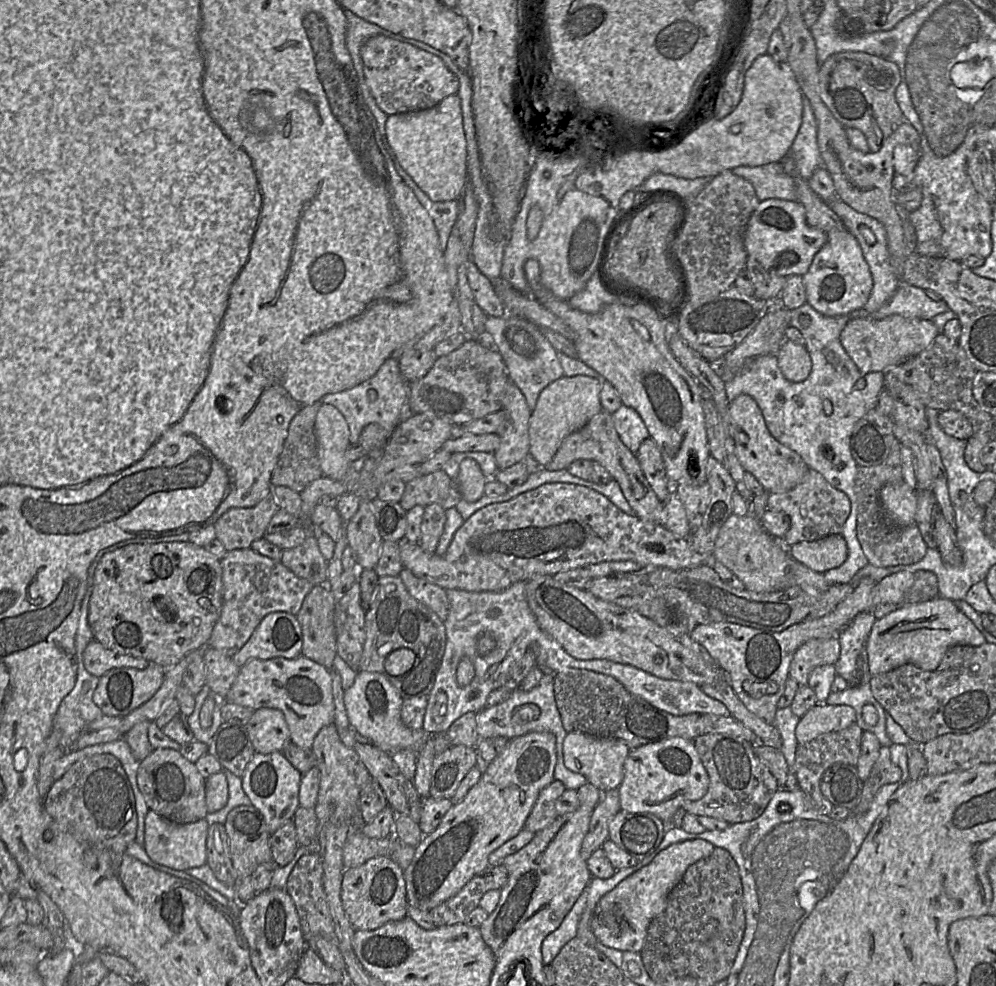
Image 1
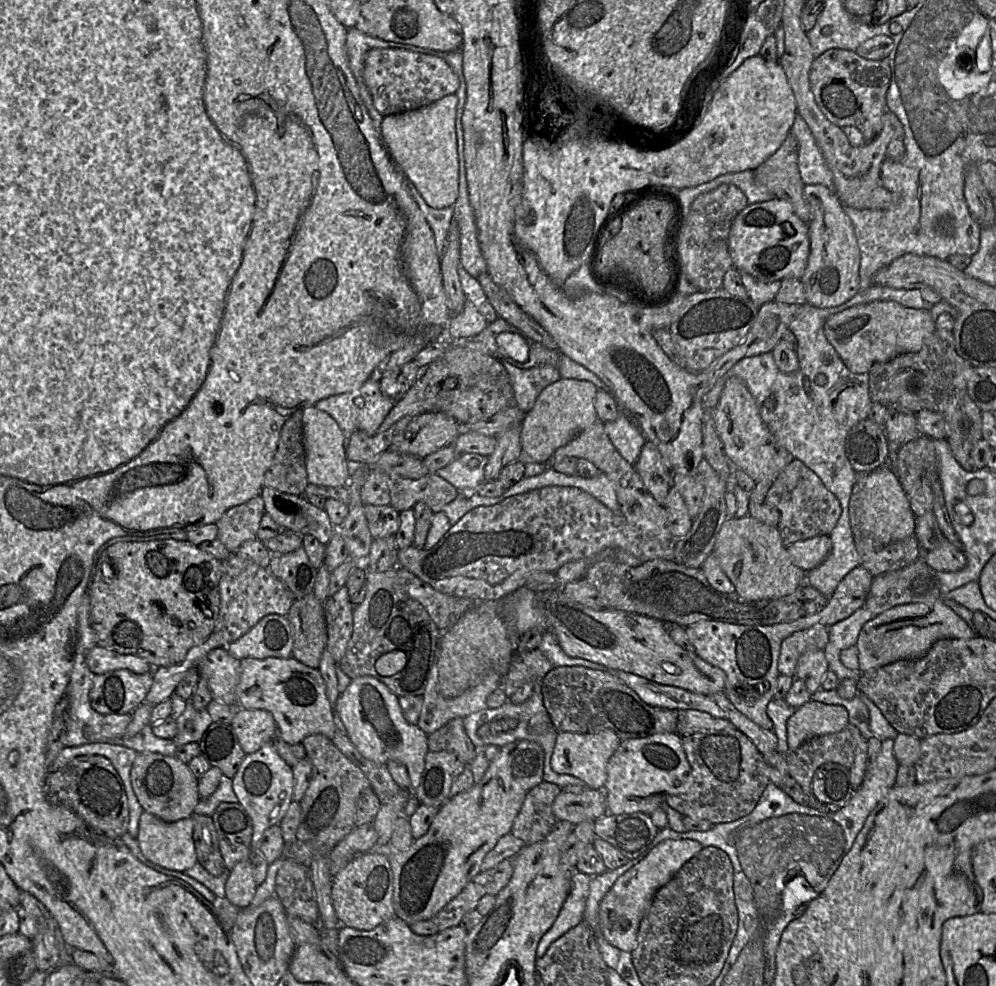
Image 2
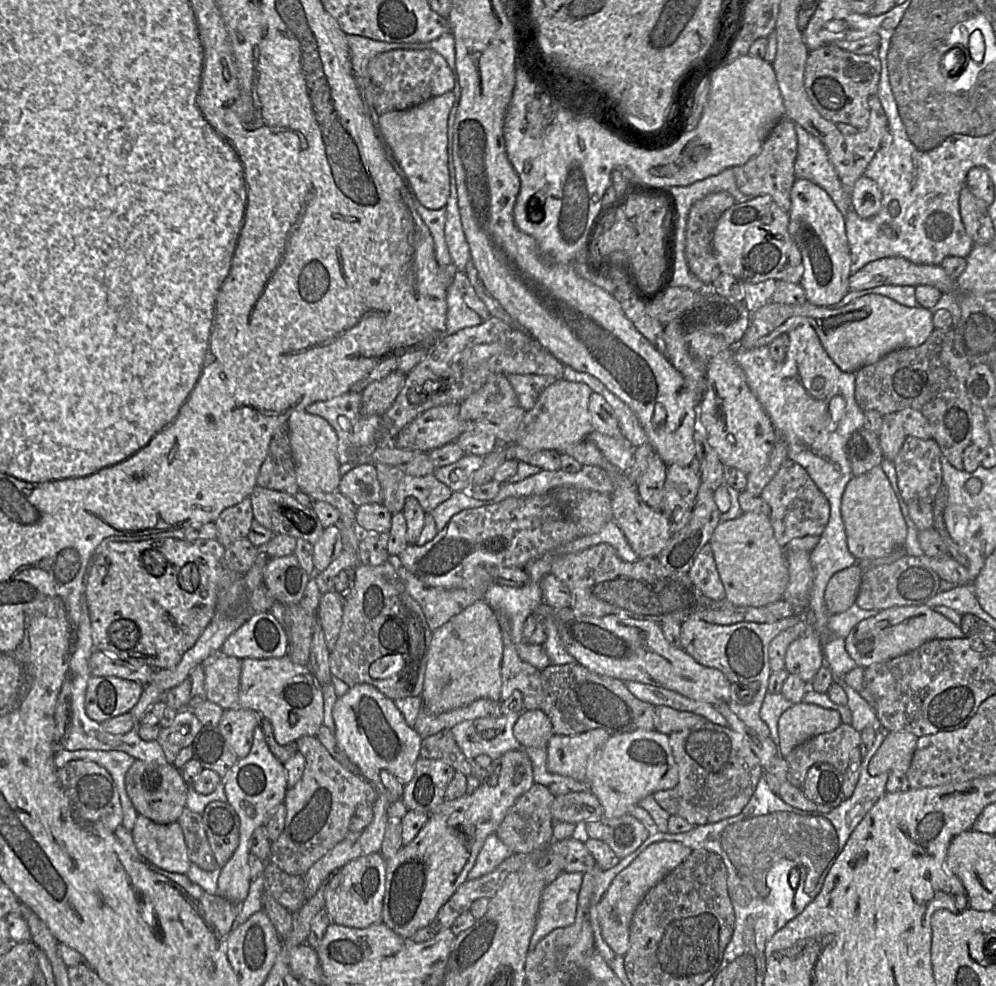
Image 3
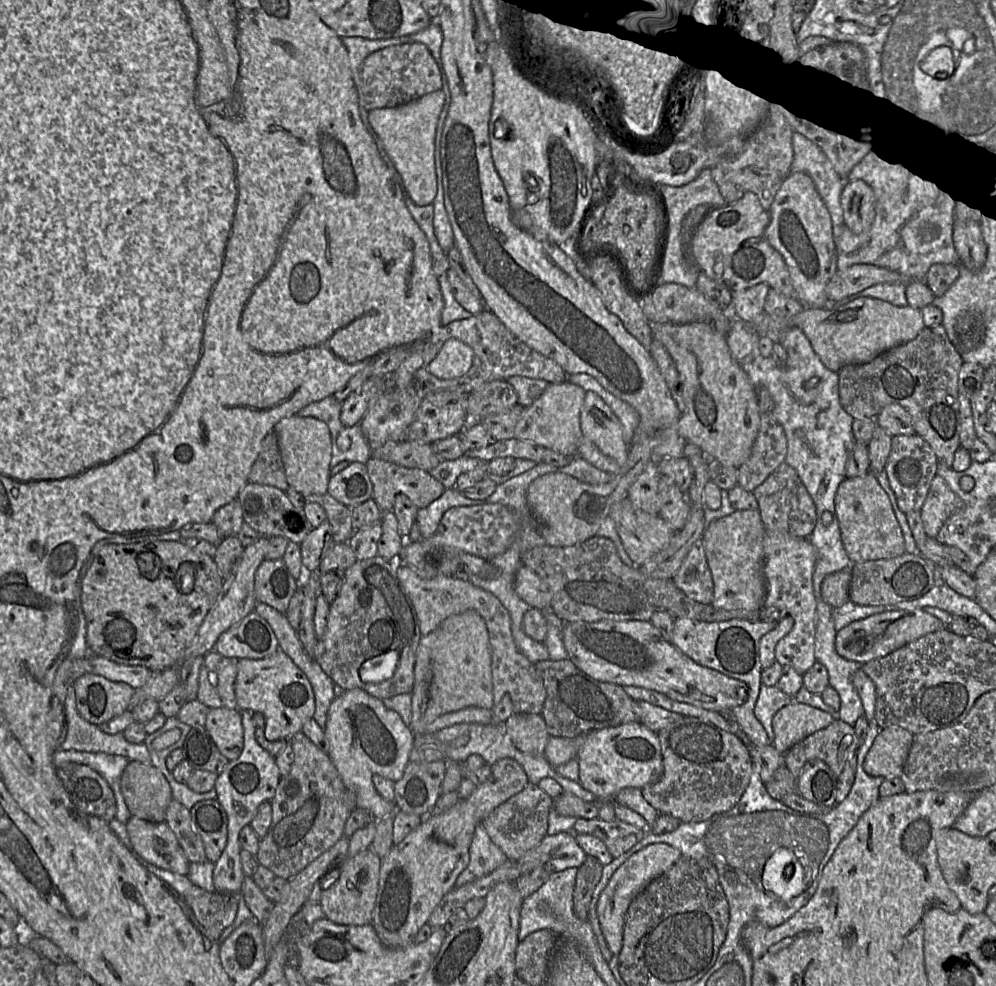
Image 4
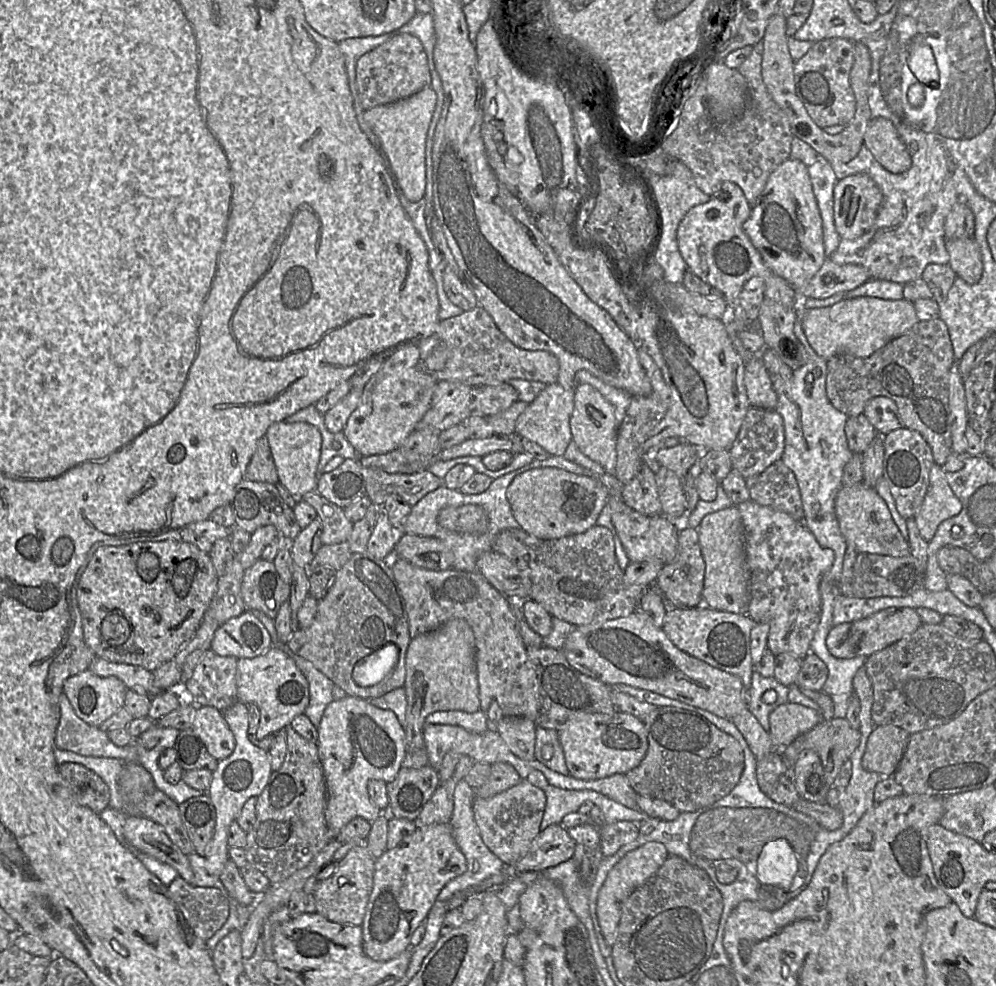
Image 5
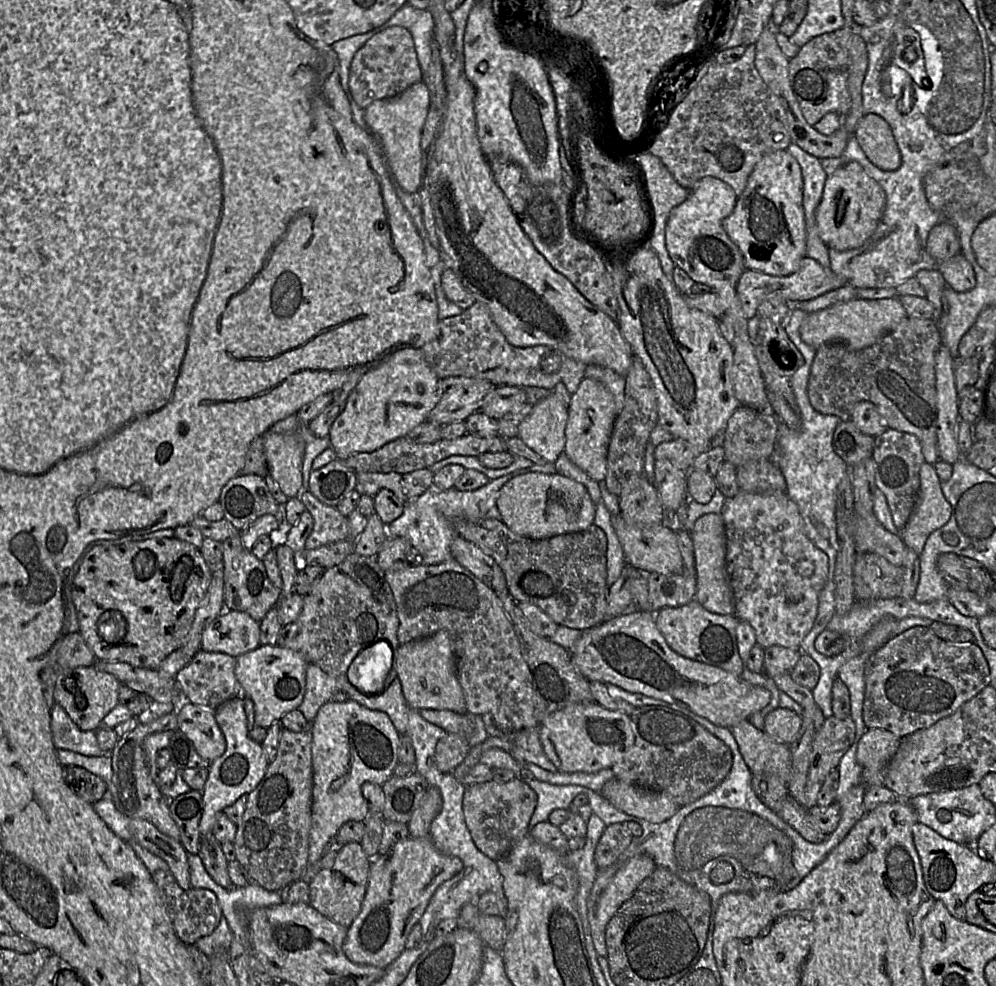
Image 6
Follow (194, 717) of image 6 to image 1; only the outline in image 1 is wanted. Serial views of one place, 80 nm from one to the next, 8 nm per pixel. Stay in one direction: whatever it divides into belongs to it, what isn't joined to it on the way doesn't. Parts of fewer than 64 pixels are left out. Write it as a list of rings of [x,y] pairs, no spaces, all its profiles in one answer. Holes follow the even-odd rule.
[[[279,709],[254,710],[246,728],[256,753],[281,752],[290,743],[290,730]]]

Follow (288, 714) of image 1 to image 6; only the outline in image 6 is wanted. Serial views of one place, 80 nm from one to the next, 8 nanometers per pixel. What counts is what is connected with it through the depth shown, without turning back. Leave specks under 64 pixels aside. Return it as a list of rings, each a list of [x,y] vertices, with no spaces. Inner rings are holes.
[[[260,645],[236,657],[235,674],[241,695],[253,701],[256,725],[268,728],[287,712],[298,709],[305,694],[307,665],[296,651],[277,645]]]

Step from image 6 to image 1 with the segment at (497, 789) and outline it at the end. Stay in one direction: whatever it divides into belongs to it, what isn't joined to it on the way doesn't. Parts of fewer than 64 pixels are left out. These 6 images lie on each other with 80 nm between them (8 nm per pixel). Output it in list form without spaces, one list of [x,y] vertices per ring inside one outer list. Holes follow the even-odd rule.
[[[554,780],[545,787],[539,793],[525,822],[524,829],[536,834],[549,826],[558,817],[555,803],[565,790],[565,785],[558,780]]]

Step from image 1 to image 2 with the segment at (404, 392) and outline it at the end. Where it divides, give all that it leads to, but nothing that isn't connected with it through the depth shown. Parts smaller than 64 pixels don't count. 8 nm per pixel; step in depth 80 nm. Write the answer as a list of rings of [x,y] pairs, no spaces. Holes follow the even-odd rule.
[[[367,380],[356,390],[322,399],[314,406],[335,419],[343,432],[344,447],[347,448],[351,435],[356,431],[374,435],[395,403],[394,400],[381,392],[380,380]]]

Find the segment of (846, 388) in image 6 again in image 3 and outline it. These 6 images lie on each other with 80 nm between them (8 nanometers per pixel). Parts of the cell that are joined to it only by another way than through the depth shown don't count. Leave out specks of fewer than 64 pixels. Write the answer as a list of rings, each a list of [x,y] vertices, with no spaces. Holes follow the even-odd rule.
[[[935,328],[920,346],[893,350],[877,362],[856,371],[855,399],[864,412],[874,410],[883,417],[906,408],[920,411],[934,429],[932,439],[938,443],[941,455],[956,469],[963,470],[963,453],[972,444],[974,422],[973,403],[967,395],[965,386],[971,366],[972,364],[955,349],[954,328]]]

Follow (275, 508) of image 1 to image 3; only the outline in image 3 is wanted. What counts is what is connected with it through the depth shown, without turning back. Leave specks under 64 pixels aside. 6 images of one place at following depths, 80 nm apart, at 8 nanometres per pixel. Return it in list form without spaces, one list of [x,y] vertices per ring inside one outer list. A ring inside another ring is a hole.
[[[250,498],[224,509],[216,521],[216,540],[224,547],[246,538],[254,520]]]

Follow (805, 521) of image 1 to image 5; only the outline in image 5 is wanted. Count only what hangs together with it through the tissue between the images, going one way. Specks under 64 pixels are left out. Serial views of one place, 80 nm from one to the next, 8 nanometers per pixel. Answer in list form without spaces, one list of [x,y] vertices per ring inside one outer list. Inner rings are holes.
[[[782,462],[745,480],[750,501],[781,511],[803,524],[803,505],[794,473]]]

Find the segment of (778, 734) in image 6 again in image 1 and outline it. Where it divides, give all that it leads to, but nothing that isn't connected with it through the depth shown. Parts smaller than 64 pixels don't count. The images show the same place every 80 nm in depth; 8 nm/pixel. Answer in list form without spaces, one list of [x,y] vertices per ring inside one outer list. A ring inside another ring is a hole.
[[[817,703],[800,717],[795,736],[798,744],[803,744],[824,733],[845,729],[855,720],[856,711],[849,705]]]

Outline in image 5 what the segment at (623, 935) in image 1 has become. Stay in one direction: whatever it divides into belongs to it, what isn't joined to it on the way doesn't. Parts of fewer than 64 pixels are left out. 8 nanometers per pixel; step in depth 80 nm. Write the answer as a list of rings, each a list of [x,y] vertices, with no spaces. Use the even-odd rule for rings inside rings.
[[[649,842],[628,853],[608,874],[598,894],[596,912],[603,938],[610,947],[617,940],[623,903],[638,887],[658,871],[668,857],[669,853],[662,843]]]

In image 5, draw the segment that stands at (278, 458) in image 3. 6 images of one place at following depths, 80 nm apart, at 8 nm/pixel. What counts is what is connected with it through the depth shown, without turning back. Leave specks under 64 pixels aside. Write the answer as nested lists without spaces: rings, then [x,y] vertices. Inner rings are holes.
[[[267,437],[257,442],[255,452],[246,468],[244,479],[278,484],[279,478]]]

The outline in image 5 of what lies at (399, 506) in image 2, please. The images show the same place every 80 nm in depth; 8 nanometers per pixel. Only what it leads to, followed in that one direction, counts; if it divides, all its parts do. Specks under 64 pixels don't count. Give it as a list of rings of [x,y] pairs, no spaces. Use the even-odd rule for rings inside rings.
[[[362,467],[366,496],[381,508],[390,494],[397,494],[410,506],[442,485],[428,470],[413,474],[387,473],[378,468]]]

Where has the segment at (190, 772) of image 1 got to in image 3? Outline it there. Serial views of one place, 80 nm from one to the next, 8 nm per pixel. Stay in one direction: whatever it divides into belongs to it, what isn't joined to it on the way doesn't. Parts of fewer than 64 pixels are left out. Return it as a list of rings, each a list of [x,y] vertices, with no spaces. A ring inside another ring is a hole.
[[[135,759],[127,771],[125,786],[127,794],[138,814],[143,815],[158,824],[172,824],[178,821],[186,808],[188,791],[191,787],[190,784],[184,780],[181,770],[176,768],[173,764],[168,762],[160,764],[155,761],[143,761],[140,759]]]

